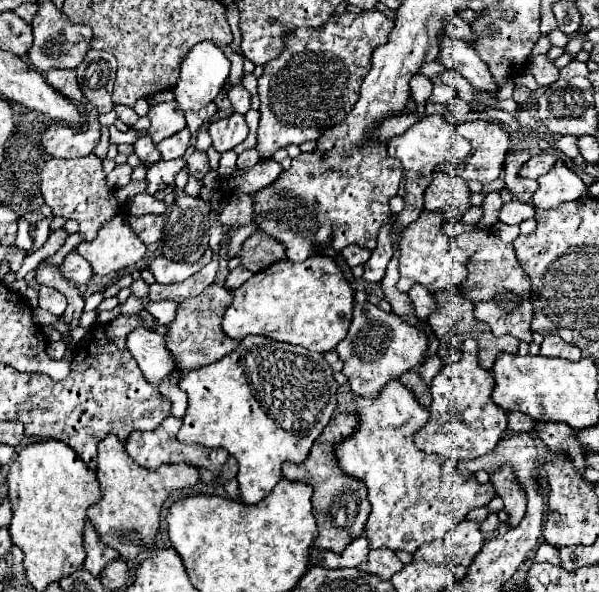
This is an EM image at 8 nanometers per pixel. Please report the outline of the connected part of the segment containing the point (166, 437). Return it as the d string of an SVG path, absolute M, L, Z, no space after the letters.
M169 416L153 431L133 431L131 437L125 441L127 455L133 457L141 467L147 467L147 469L157 469L159 465L169 465L169 463L187 463L187 465L205 467L211 471L219 469L227 461L229 453L225 449L209 449L209 447L201 447L201 445L179 443L177 433L182 424L181 418Z

